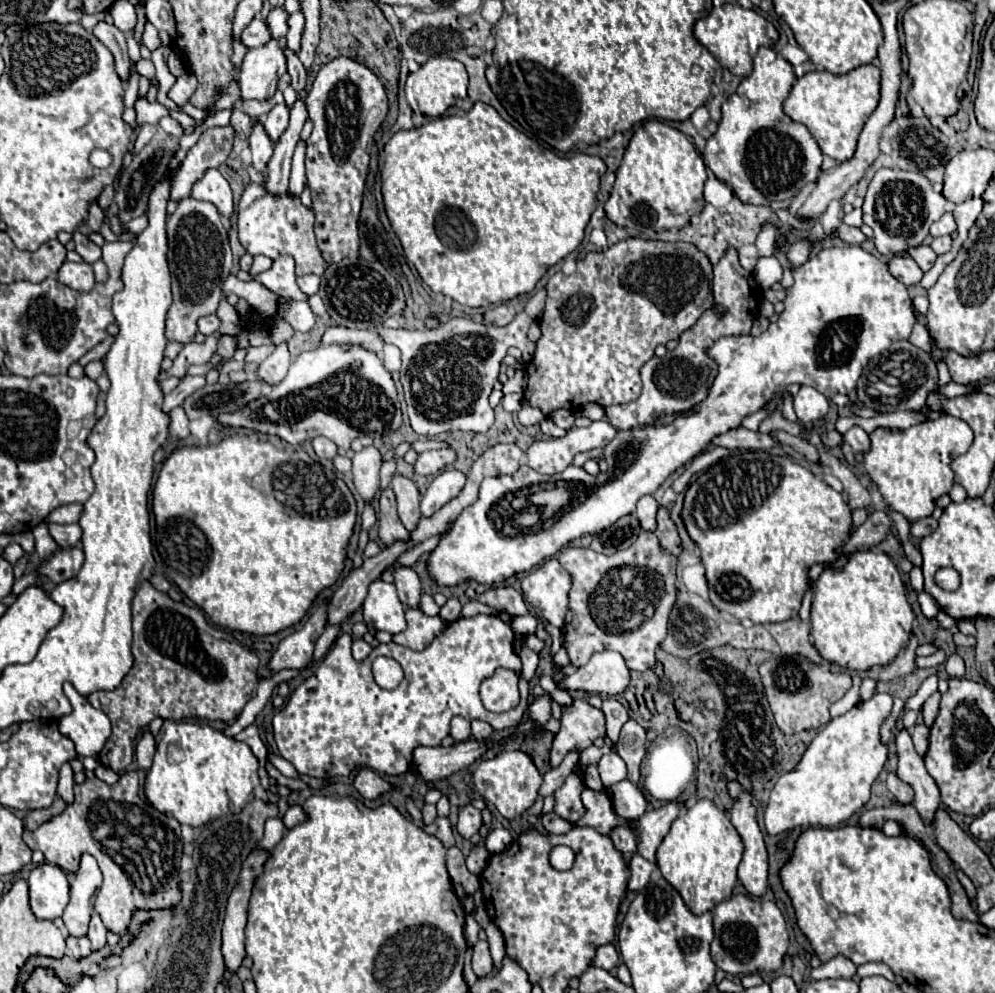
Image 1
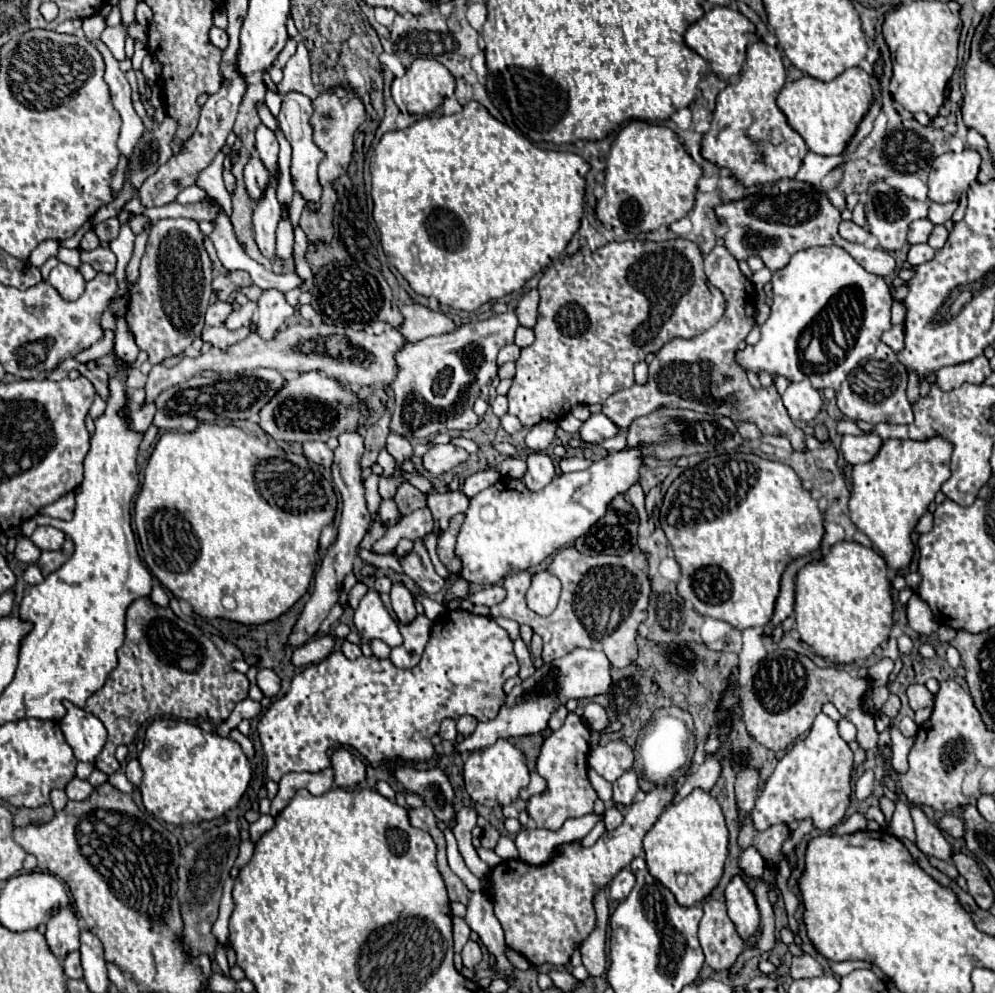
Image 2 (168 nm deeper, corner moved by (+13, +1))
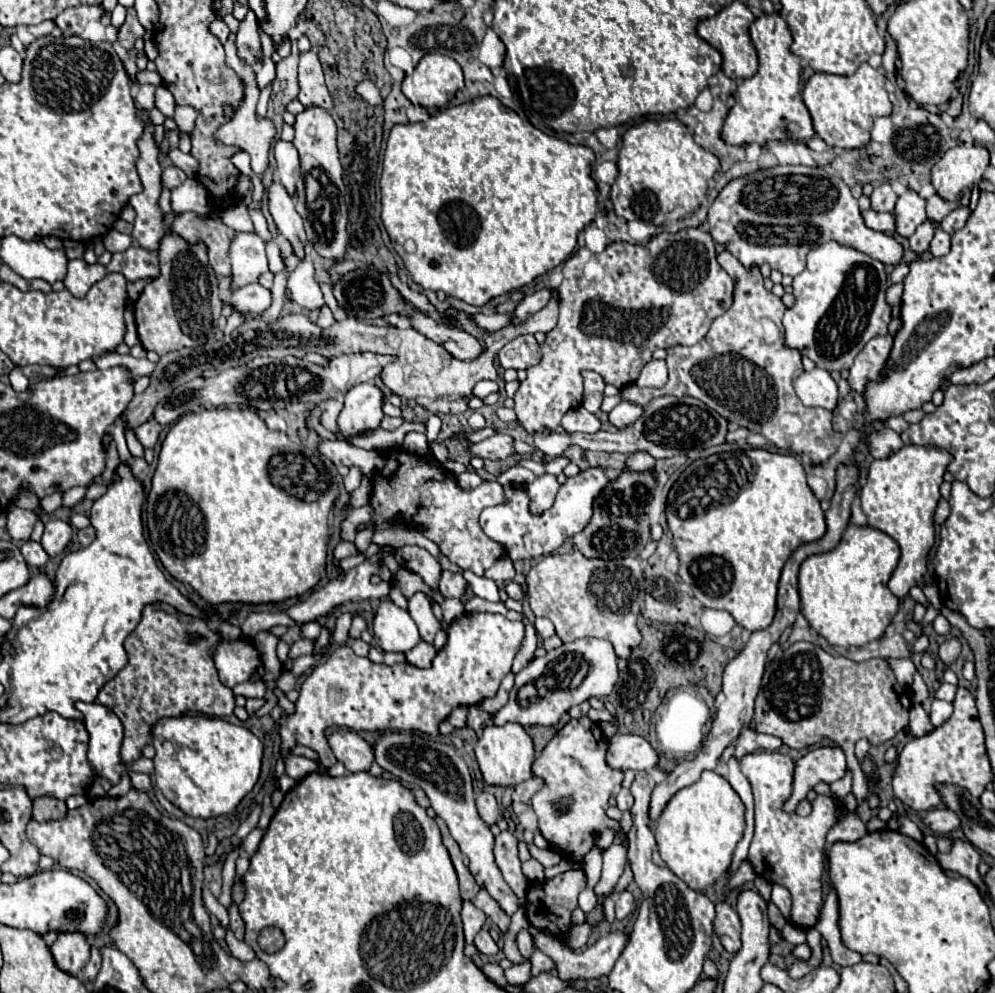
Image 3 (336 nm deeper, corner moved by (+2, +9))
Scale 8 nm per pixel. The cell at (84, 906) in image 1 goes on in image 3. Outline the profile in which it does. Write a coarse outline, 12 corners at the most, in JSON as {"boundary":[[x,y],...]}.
{"boundary":[[79,931],[57,935],[51,953],[59,969],[79,975],[89,943]]}

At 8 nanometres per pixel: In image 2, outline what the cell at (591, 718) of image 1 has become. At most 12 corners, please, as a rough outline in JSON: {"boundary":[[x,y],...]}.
{"boundary":[[576,713],[542,745],[536,827],[594,811],[590,731]]}

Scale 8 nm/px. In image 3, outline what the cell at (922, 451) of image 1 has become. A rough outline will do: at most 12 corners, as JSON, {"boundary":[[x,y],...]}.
{"boundary":[[905,445],[873,461],[861,507],[901,559],[889,589],[923,583],[953,457]]}

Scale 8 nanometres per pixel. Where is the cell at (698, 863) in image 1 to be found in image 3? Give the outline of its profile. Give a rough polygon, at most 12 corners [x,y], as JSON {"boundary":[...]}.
{"boundary":[[715,771],[677,791],[655,823],[689,889],[731,865],[745,809]]}

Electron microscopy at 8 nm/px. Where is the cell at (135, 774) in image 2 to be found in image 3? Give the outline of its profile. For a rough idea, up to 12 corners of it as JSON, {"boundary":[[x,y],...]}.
{"boundary":[[131,773],[135,789],[151,791],[151,779],[147,773]]}

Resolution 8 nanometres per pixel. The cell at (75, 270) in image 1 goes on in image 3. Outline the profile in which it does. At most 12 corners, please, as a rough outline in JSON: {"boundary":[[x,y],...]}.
{"boundary":[[71,259],[63,283],[85,297],[107,273],[99,263]]}

